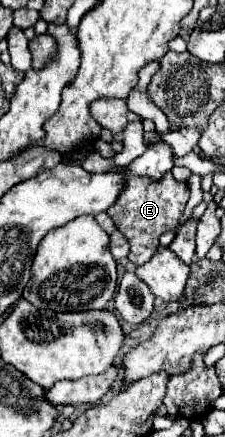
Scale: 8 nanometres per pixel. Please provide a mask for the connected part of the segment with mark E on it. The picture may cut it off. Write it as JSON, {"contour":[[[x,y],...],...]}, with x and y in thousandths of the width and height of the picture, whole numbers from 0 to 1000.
{"contour":[[[738,396],[720,410],[667,414],[667,419],[649,419],[649,410],[604,405],[604,400],[569,405],[560,432],[471,487],[507,501],[524,529],[551,533],[551,542],[578,556],[578,579],[569,579],[578,602],[640,606],[649,597],[667,597],[667,588],[711,565],[702,542],[738,529],[764,529],[791,515],[818,487],[818,474],[836,465],[836,451],[844,451],[836,423],[809,414],[782,414],[764,396]]]}

